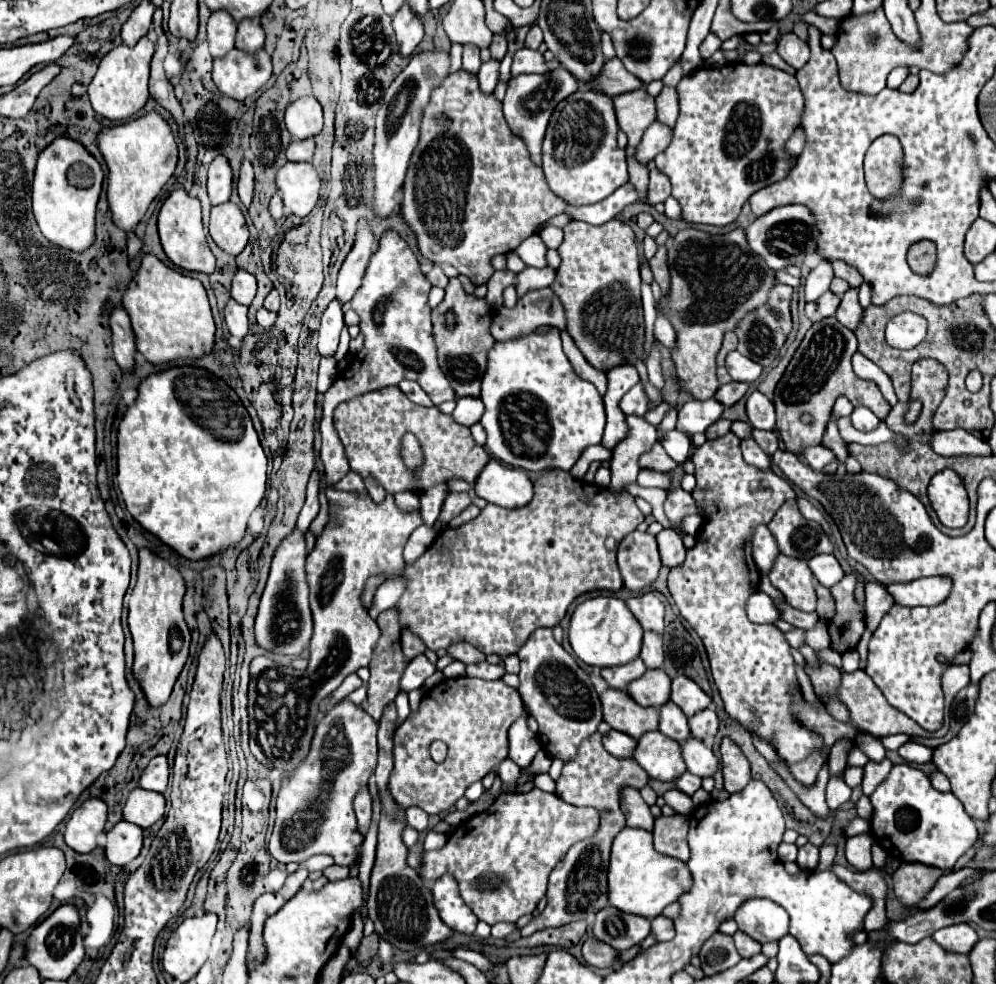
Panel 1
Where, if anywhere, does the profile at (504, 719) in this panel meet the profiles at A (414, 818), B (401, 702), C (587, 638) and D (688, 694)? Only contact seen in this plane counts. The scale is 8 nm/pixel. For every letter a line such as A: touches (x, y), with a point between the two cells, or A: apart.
A: touches (418, 808)
B: touches (404, 720)
C: apart
D: apart

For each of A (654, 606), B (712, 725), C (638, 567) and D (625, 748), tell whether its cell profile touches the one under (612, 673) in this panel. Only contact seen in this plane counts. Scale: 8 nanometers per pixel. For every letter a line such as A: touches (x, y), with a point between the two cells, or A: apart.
A: apart
B: apart
C: apart
D: apart

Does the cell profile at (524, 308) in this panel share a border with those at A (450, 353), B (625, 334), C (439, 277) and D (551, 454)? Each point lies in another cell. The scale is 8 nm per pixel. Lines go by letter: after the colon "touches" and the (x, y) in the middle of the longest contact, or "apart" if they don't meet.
A: touches (490, 325)
B: touches (562, 305)
C: apart
D: touches (517, 336)

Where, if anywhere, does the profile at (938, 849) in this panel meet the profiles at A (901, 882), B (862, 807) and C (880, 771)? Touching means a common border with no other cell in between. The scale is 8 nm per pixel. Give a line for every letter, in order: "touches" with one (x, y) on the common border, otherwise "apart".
A: touches (924, 864)
B: touches (872, 807)
C: touches (882, 781)

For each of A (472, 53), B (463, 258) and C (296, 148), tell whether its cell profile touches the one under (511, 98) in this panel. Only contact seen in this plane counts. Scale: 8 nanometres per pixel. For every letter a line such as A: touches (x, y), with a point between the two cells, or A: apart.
A: apart
B: touches (518, 138)
C: apart

